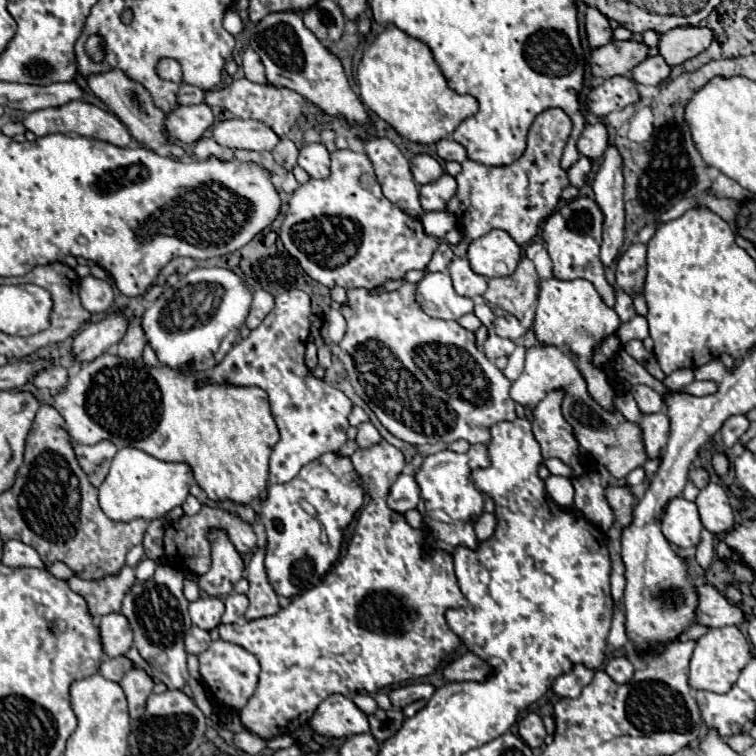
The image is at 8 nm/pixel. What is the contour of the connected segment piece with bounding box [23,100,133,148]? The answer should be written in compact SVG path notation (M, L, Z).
M75 100L63 106L53 106L53 108L43 108L37 112L27 114L27 118L23 120L25 128L31 130L35 136L47 136L47 134L79 134L79 136L89 136L89 138L99 138L99 140L107 140L119 148L125 148L131 144L131 134L127 130L127 126L109 110L99 108L95 104L83 102L83 100Z

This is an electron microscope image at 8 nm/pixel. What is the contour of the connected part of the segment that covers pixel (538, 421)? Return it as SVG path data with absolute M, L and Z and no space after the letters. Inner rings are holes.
M551 392L547 398L535 408L533 434L541 446L543 458L559 458L573 466L573 476L579 476L589 470L591 460L579 456L579 444L573 436L571 426L565 422L561 414L561 392Z

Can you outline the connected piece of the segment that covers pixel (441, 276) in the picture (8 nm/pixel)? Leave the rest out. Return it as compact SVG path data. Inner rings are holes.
M425 272L415 284L415 298L425 314L441 320L457 320L463 314L473 312L473 300L459 296L451 286L447 272Z

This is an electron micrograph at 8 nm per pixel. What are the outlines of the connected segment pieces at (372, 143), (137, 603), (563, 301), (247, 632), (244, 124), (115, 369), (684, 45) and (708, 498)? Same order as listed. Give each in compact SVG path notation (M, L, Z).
M361 138L369 160L373 162L377 180L381 188L387 188L387 198L397 204L411 218L421 218L425 212L419 204L419 190L415 180L411 178L409 160L401 154L401 150L387 138Z
M171 564L157 566L157 572L153 578L133 584L129 592L125 594L123 606L121 606L121 614L131 624L139 654L149 664L153 664L151 666L153 678L163 682L169 690L183 690L189 684L187 652L183 646L185 630L189 630L191 626L187 606L189 602L183 596L183 572L179 572Z
M541 280L539 284L539 304L537 304L537 316L535 316L535 334L537 340L543 344L553 344L553 346L567 346L567 350L571 352L577 368L581 370L581 374L585 376L587 384L589 384L589 392L593 396L593 400L607 412L615 412L615 402L613 402L613 382L607 376L607 372L597 370L591 366L589 358L593 348L597 348L597 344L603 340L603 336L617 332L617 328L621 326L619 316L615 314L615 310L611 306L607 306L603 302L603 298L599 296L599 292L595 290L595 286L587 280Z
M381 440L367 450L359 448L351 456L351 462L363 478L371 502L359 510L345 558L341 558L315 588L291 598L291 604L281 612L257 620L243 620L241 624L219 624L221 640L239 644L255 654L261 664L257 692L239 712L239 718L249 732L265 740L293 734L329 694L351 696L355 692L377 692L391 684L429 676L461 646L459 636L445 620L447 610L467 606L453 572L453 558L445 552L429 552L429 556L423 558L423 530L411 528L403 514L391 512L385 504L391 484L405 470L401 450Z
M223 120L213 128L213 138L227 148L243 148L243 150L273 150L279 142L279 136L263 122L255 120Z
M103 354L99 358L95 358L93 362L87 362L81 366L79 374L71 376L69 378L69 384L65 386L63 392L59 392L55 398L53 398L53 408L65 418L65 428L67 428L67 434L69 434L69 440L75 442L75 444L97 444L101 440L109 440L113 442L117 448L125 448L125 446L133 446L133 448L139 448L159 460L165 460L165 462L183 462L183 464L189 464L193 474L195 474L195 480L197 484L207 492L207 496L215 502L221 502L221 500L231 500L235 504L245 504L249 506L251 502L263 502L263 498L267 498L267 480L269 480L269 456L271 456L271 450L275 448L275 444L279 442L279 426L275 422L275 416L271 414L271 404L269 404L269 398L267 398L267 392L263 392L261 388L257 386L201 386L197 388L195 386L195 376L193 374L185 374L185 372L177 372L177 370L171 370L171 368L157 368L157 366L145 366L143 360L123 360L115 354Z
M683 26L661 34L659 40L659 52L667 60L667 64L679 66L707 50L715 36L707 26Z
M711 482L699 492L695 504L699 508L701 522L709 532L725 534L735 526L735 514L723 486Z

